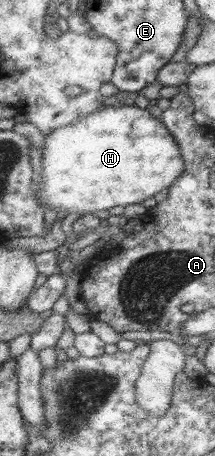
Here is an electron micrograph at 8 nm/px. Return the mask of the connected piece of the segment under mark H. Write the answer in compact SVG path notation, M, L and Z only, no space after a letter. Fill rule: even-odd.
M116 104L103 106L77 122L45 136L43 175L35 181L39 203L61 214L101 214L111 207L127 207L169 189L185 170L173 135L147 108Z

